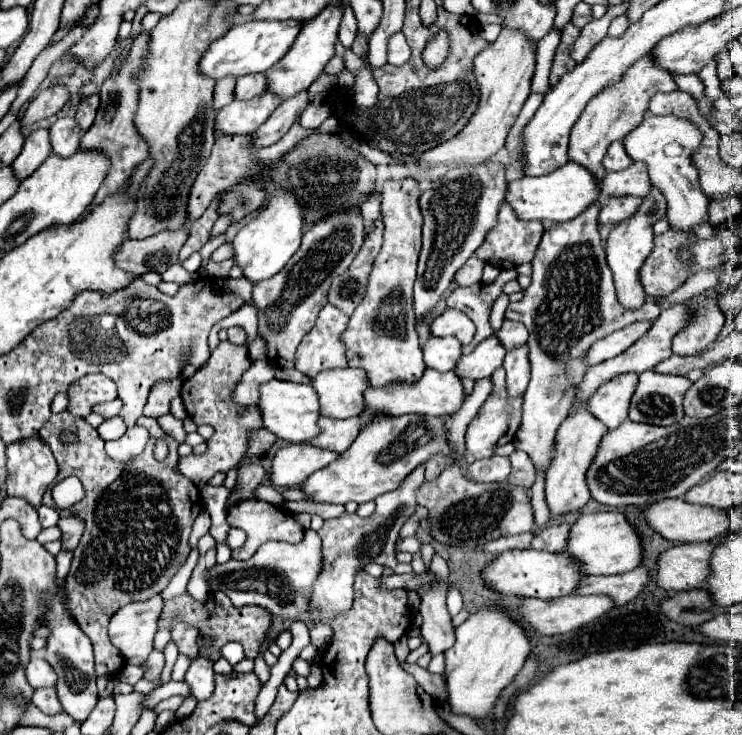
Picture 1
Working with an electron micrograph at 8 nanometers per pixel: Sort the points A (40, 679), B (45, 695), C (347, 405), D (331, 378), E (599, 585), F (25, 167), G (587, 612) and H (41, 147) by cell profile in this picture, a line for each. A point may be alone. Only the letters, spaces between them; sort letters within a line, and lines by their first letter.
A
B
C D
E
F H
G

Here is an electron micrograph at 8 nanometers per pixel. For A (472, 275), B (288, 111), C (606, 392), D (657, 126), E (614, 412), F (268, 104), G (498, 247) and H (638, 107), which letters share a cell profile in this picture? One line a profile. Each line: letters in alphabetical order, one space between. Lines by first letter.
A
B
C E
D
F
G
H

